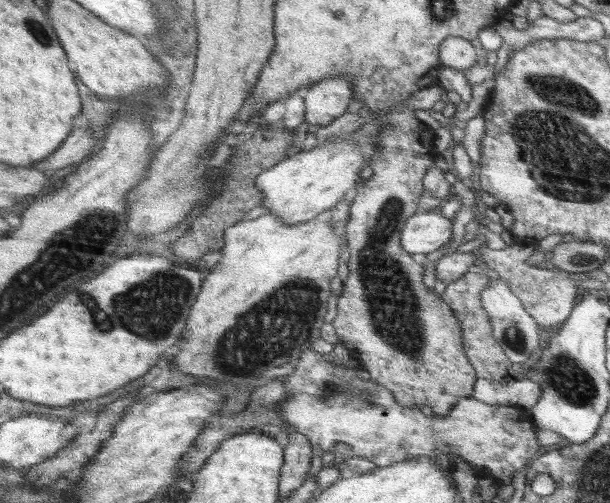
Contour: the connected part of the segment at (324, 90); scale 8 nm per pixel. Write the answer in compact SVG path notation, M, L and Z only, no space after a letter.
M337 76L308 87L304 94L307 124L323 127L348 112L348 104L353 99L351 84L346 84L345 78L342 80Z

